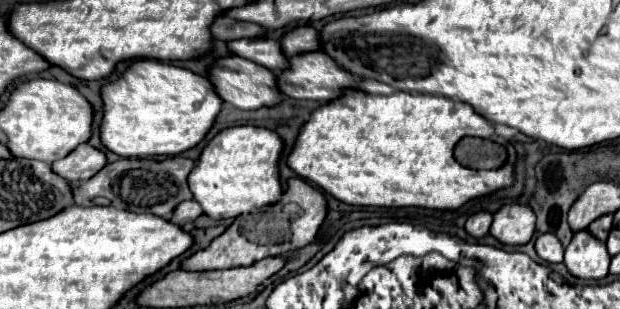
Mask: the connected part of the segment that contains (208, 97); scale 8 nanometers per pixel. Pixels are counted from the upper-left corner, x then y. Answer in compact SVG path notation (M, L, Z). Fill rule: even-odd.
M134 60L118 80L102 86L100 98L100 140L108 150L124 158L176 156L194 148L222 108L222 100L204 76L158 60Z

